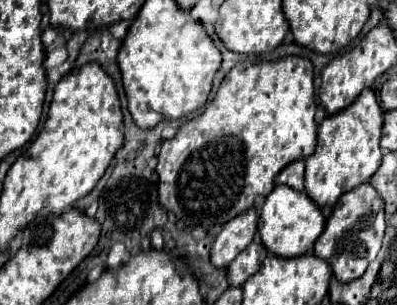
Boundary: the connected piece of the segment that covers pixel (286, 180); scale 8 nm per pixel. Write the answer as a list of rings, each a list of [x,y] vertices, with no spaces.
[[[293,162],[277,176],[277,184],[285,184],[297,192],[303,192],[303,162]]]

